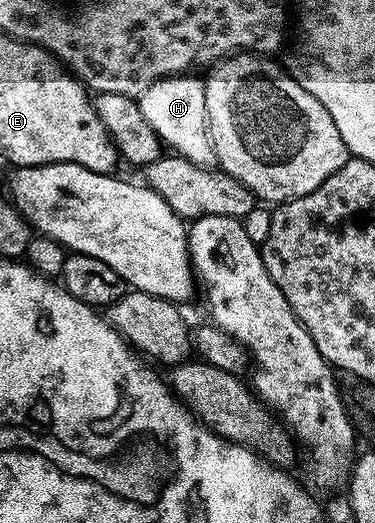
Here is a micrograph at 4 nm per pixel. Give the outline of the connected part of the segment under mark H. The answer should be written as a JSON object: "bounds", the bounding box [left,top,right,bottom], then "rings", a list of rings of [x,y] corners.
{"bounds":[136,74,214,165],"rings":[[[194,74],[165,76],[152,82],[148,90],[136,97],[144,122],[171,153],[183,156],[194,164],[209,165],[214,160],[214,148],[210,145],[210,134],[206,131],[205,83]]]}

